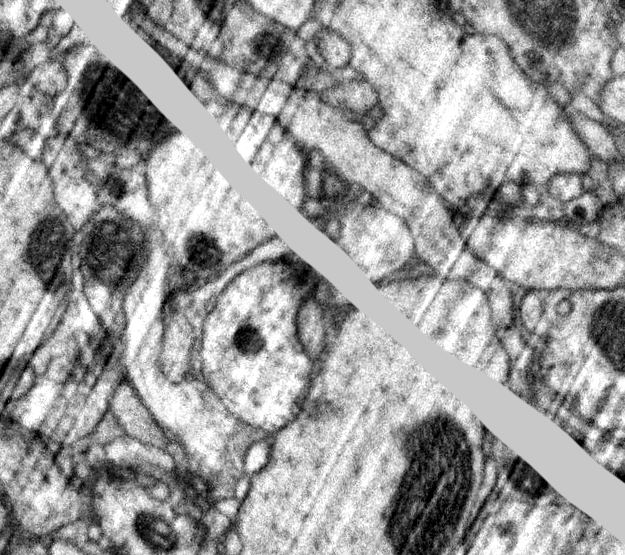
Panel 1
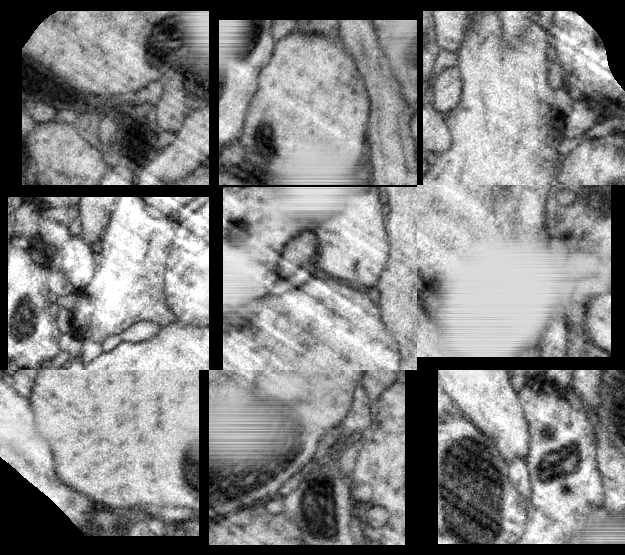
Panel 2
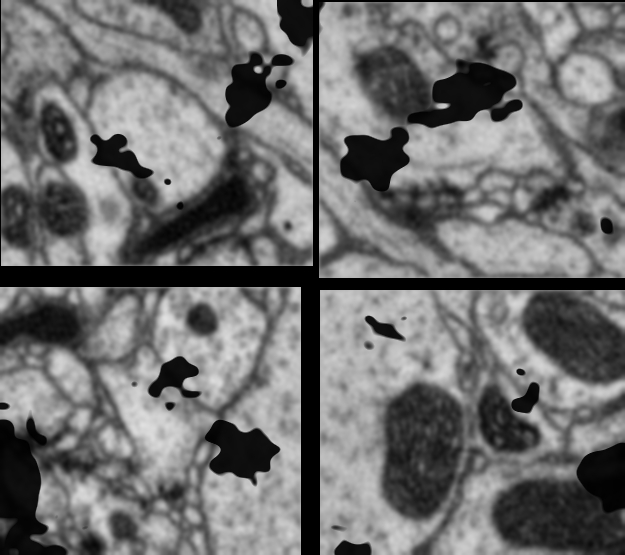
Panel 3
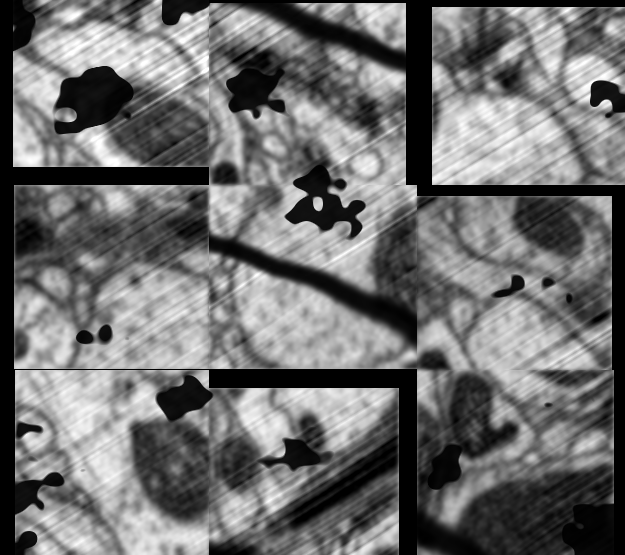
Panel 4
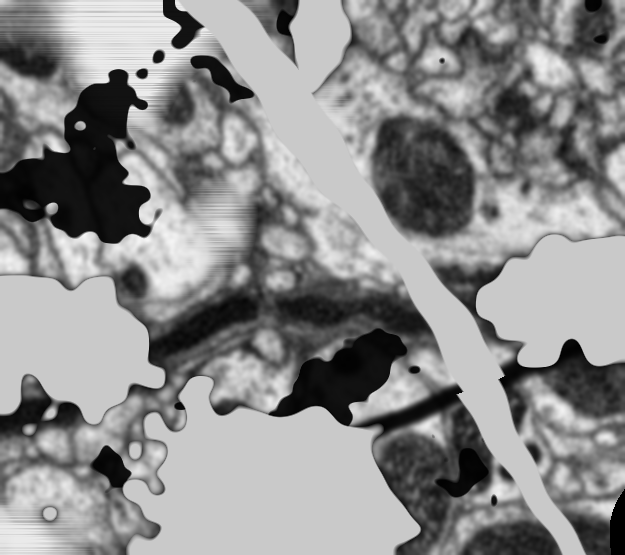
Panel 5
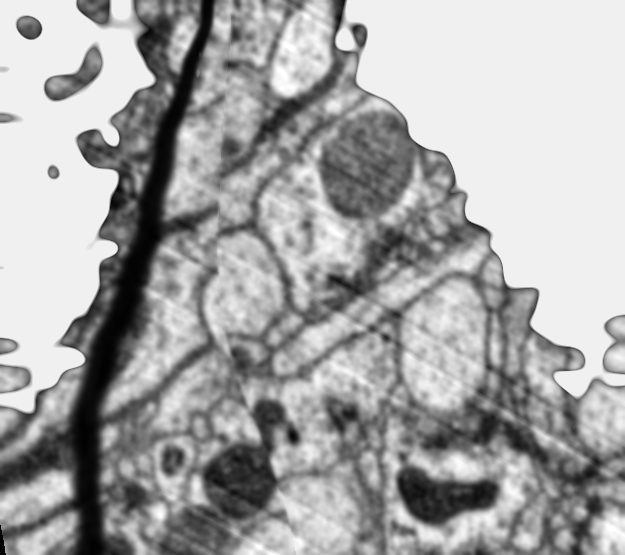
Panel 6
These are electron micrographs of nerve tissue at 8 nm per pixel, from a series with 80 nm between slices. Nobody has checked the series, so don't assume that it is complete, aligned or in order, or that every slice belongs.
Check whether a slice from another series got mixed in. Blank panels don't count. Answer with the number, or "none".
6

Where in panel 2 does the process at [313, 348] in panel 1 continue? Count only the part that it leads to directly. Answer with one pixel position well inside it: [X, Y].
[301, 249]

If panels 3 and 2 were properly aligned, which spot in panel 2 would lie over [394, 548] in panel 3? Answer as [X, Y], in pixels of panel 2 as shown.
[156, 491]

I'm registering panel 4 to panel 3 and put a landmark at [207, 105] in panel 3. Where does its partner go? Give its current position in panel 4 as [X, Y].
[594, 340]

